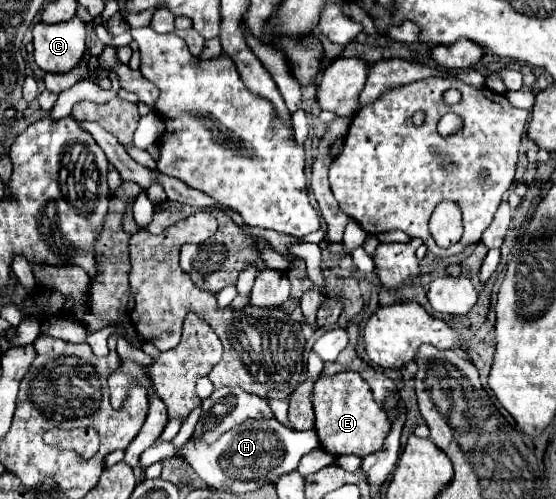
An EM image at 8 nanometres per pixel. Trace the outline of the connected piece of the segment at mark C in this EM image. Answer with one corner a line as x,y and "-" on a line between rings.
78,17
54,25
36,23
32,33
34,61
46,73
68,73
84,55
86,25

